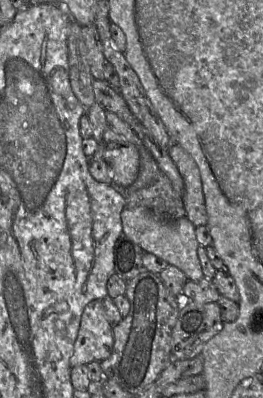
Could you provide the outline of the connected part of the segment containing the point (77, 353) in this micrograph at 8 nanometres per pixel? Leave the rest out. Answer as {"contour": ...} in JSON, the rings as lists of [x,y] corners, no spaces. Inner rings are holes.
{"contour":[[[102,300],[88,303],[81,316],[78,335],[70,358],[71,368],[107,359],[112,353],[114,344],[112,327],[106,319]]]}

